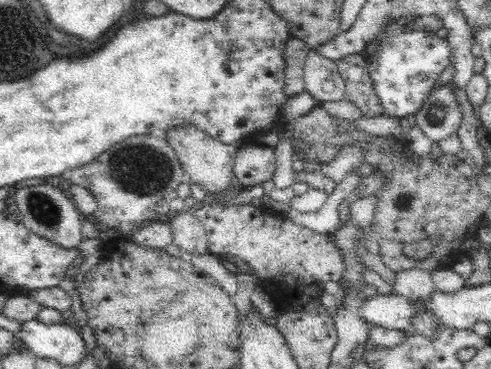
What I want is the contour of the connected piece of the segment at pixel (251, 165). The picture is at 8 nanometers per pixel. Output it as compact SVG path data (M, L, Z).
M256 142L240 145L234 157L234 175L244 188L271 180L275 168L273 147Z

